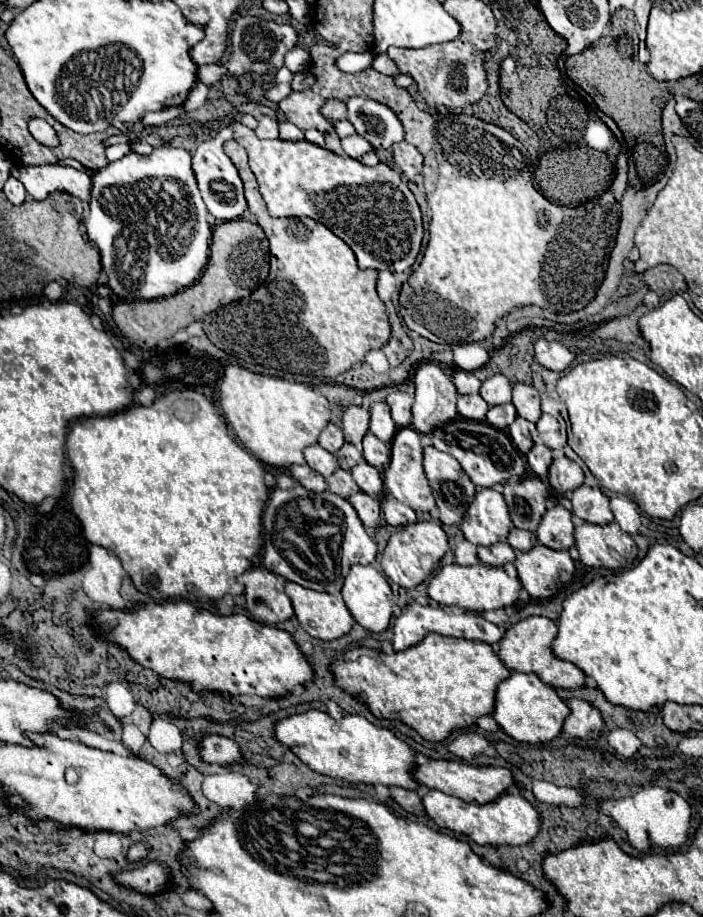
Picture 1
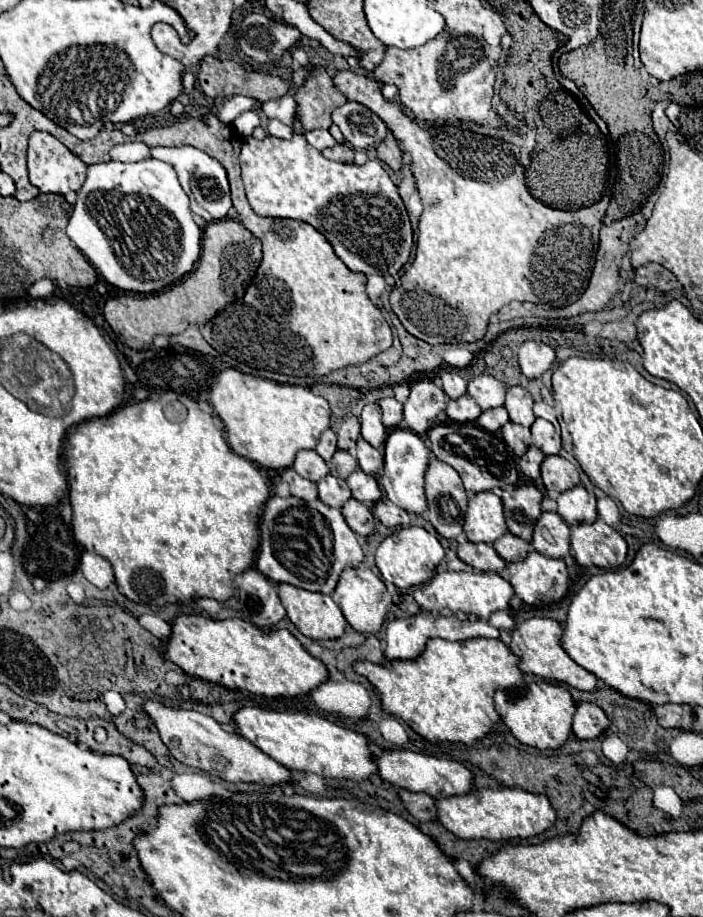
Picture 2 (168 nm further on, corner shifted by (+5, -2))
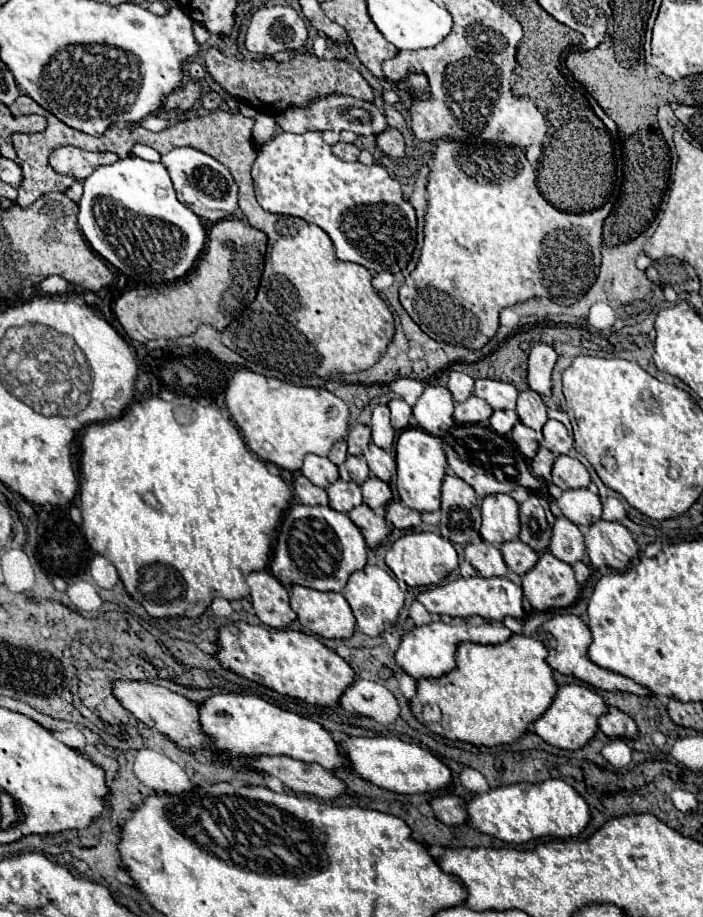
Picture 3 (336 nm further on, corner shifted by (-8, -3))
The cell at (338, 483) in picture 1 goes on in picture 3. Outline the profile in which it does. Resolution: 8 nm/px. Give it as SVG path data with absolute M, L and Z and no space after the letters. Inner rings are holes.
M335 481L327 489L329 505L341 513L349 513L353 507L361 505L361 489L357 483L351 481Z

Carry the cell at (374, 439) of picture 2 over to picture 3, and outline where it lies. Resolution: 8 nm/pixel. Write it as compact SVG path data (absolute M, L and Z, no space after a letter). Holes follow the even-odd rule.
M377 405L373 411L371 419L371 431L373 431L373 443L385 451L393 449L395 435L397 431L389 423L389 407L387 405Z

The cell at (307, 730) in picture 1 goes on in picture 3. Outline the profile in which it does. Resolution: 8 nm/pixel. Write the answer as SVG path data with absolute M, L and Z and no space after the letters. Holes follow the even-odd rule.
M215 695L199 705L201 727L213 737L217 751L227 751L231 757L257 755L287 755L305 763L319 763L327 771L349 769L349 759L339 751L333 733L319 723L301 717L293 711L283 711L255 695Z

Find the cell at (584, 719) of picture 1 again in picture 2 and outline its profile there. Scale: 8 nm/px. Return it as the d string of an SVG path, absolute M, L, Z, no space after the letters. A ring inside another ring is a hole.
M580 702L578 710L574 714L574 734L582 740L592 740L602 736L602 732L610 726L610 720L606 716L606 712L592 704L592 702Z

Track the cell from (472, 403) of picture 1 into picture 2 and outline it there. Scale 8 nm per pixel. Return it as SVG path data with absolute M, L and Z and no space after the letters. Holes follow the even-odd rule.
M468 394L456 400L448 400L448 406L446 406L446 414L454 422L476 422L480 412L482 412L480 406Z

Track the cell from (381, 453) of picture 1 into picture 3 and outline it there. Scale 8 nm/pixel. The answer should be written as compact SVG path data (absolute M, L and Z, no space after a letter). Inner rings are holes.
M371 443L365 453L365 459L367 459L371 473L375 477L379 477L381 481L391 481L395 477L395 457L391 453L387 453L381 447Z

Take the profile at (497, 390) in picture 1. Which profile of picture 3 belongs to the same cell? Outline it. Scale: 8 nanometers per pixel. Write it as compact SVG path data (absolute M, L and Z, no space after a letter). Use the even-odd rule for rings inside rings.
M475 379L475 395L485 399L493 409L515 409L517 389L511 383L495 379Z

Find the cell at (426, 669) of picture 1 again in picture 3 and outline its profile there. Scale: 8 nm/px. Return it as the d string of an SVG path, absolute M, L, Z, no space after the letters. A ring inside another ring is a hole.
M511 635L505 643L497 645L481 645L481 643L461 643L455 653L455 669L435 677L435 679L417 679L417 693L409 699L411 713L417 717L419 723L427 725L423 719L425 705L437 705L441 709L439 719L439 733L453 741L467 741L471 745L485 745L495 747L501 743L517 741L529 725L539 719L547 707L551 705L557 685L553 681L553 671L545 663L547 649L541 641L525 635Z

